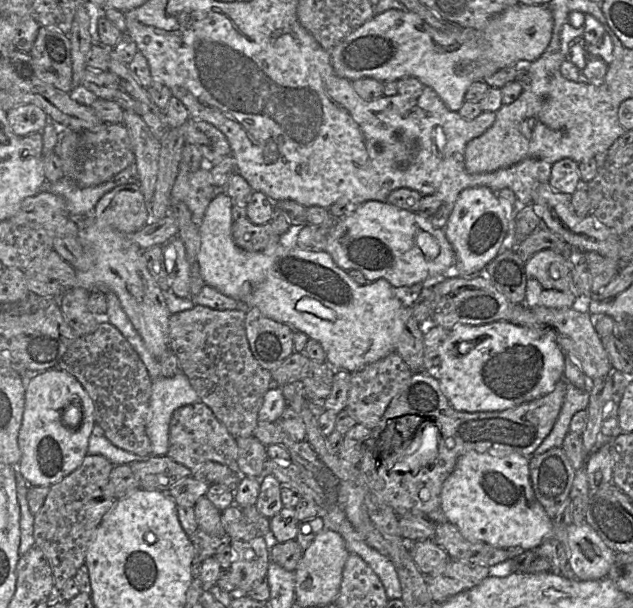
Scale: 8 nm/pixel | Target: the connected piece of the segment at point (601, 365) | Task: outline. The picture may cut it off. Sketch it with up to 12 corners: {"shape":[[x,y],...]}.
{"shape":[[586,300],[573,307],[514,305],[509,322],[554,332],[590,380],[617,370]]}

